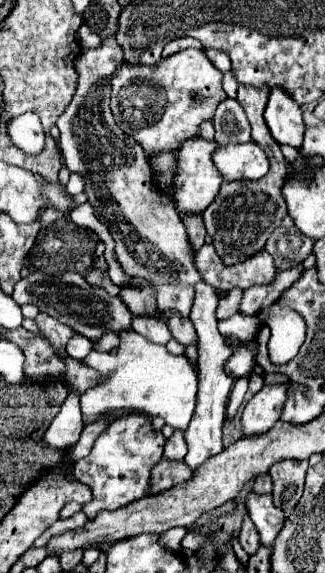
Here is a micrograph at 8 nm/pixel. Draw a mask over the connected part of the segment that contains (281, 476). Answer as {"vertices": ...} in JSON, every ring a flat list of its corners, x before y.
{"vertices":[[282,460,278,466,270,468,270,476,274,482,272,500,276,508,290,510,298,504,304,490,304,478,308,470,308,460]]}

